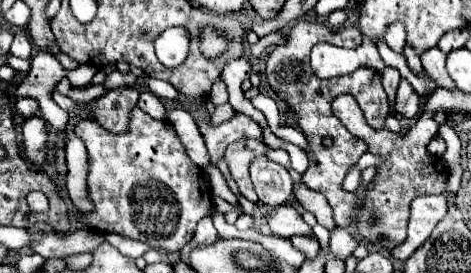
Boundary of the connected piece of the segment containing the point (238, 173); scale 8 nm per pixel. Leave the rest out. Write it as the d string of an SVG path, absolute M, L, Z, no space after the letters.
M239 139L239 141L229 143L225 149L225 161L229 165L231 177L235 179L241 195L254 204L258 203L258 196L249 177L249 163L255 157L265 157L267 149L269 145L257 139Z

